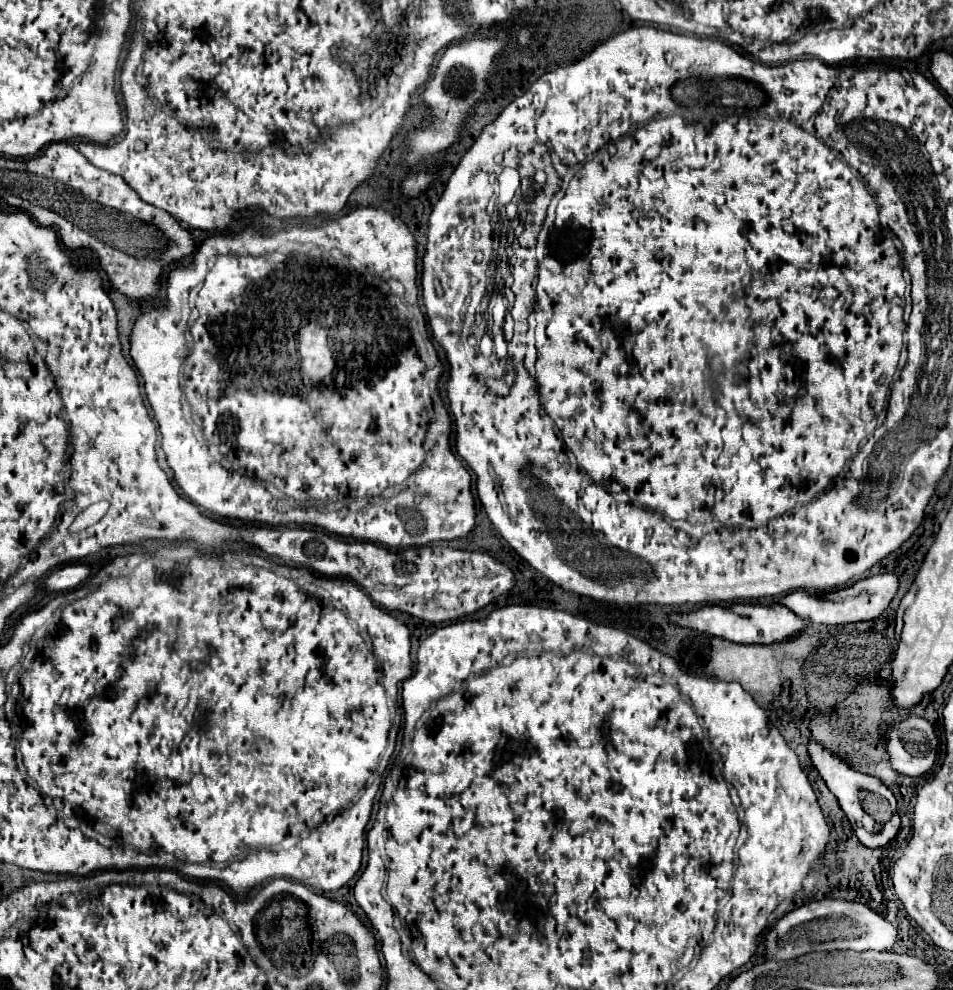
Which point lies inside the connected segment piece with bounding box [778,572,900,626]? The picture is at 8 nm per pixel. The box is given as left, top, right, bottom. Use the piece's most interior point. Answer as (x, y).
(865, 600)

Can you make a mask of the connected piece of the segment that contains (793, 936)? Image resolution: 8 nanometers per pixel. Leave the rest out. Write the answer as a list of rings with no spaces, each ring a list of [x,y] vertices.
[[[822,900],[788,912],[766,932],[762,942],[768,960],[790,960],[820,950],[890,950],[898,928],[860,902]]]

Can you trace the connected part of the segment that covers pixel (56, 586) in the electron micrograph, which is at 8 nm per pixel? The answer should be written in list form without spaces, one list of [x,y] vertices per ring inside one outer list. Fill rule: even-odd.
[[[66,564],[48,576],[44,580],[44,586],[48,590],[74,590],[78,584],[82,584],[90,576],[90,572],[92,572],[90,566]]]

